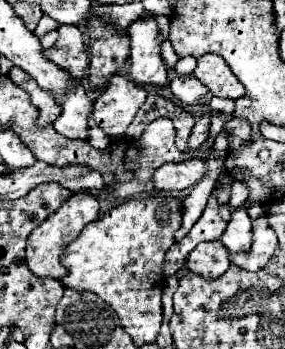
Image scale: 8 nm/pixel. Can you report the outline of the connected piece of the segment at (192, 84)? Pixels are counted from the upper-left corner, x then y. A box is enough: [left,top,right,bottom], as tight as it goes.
[170,77,208,104]

